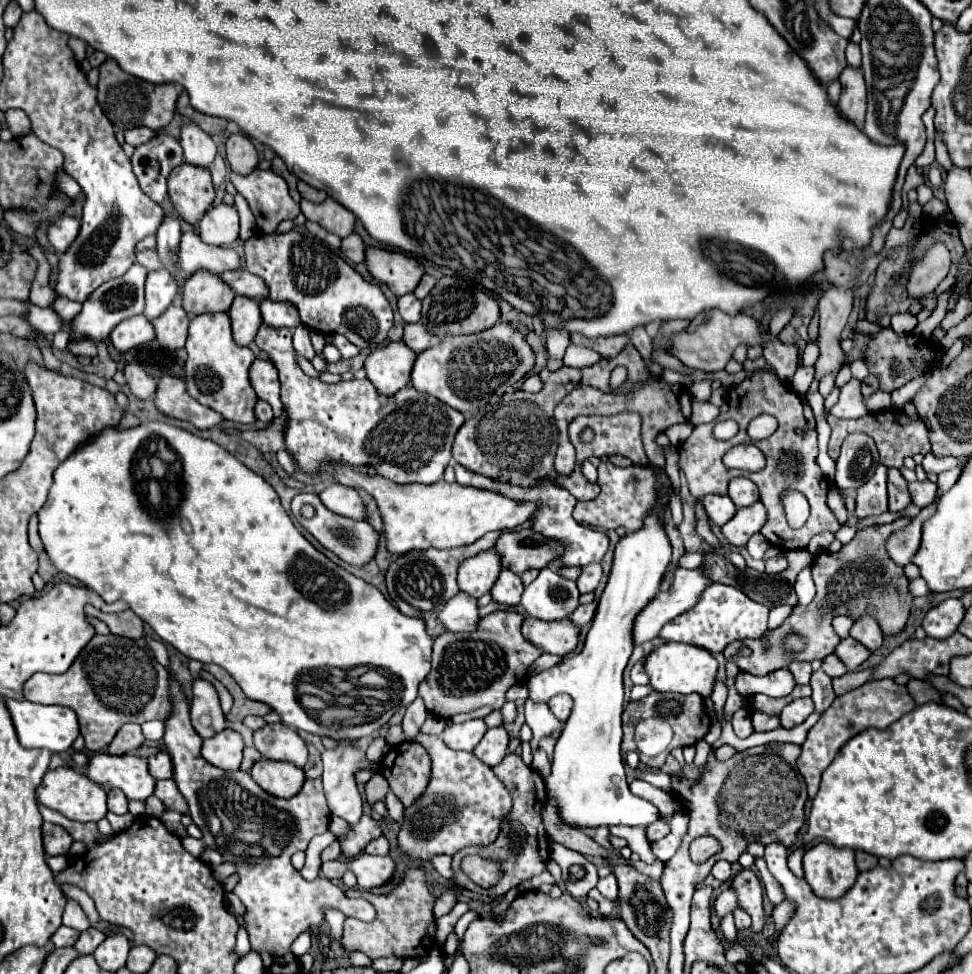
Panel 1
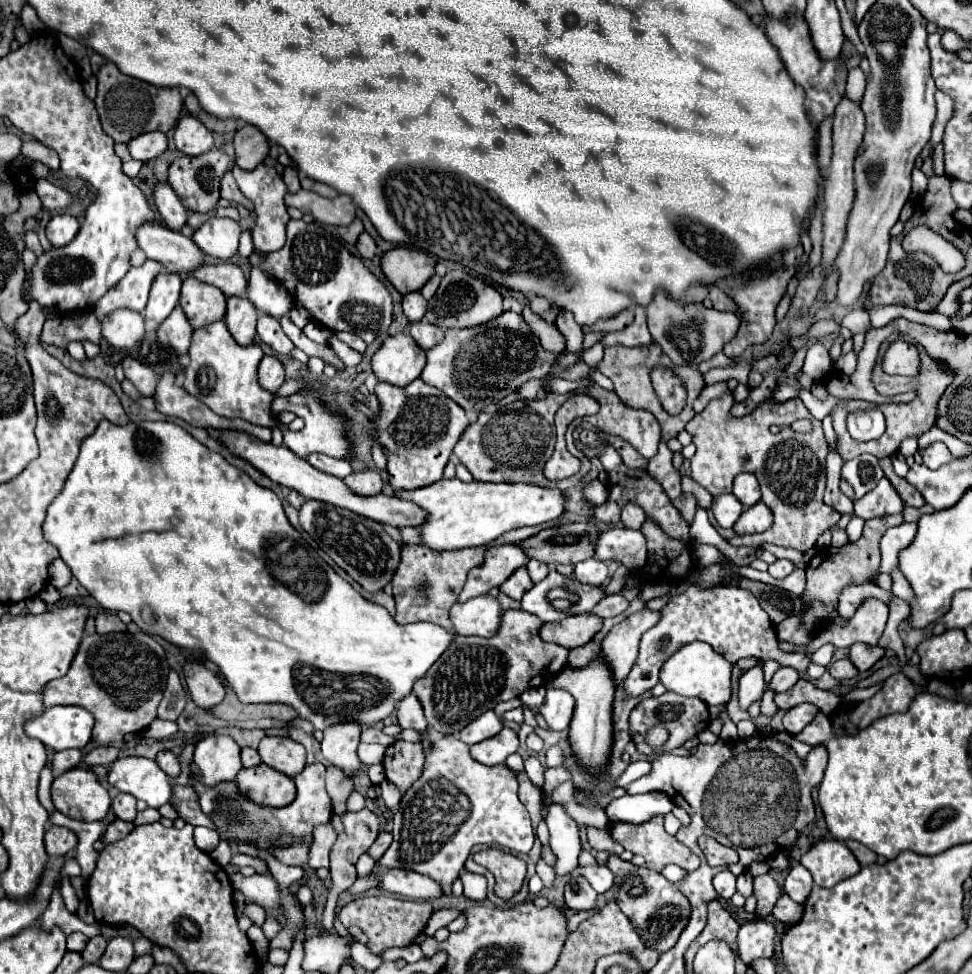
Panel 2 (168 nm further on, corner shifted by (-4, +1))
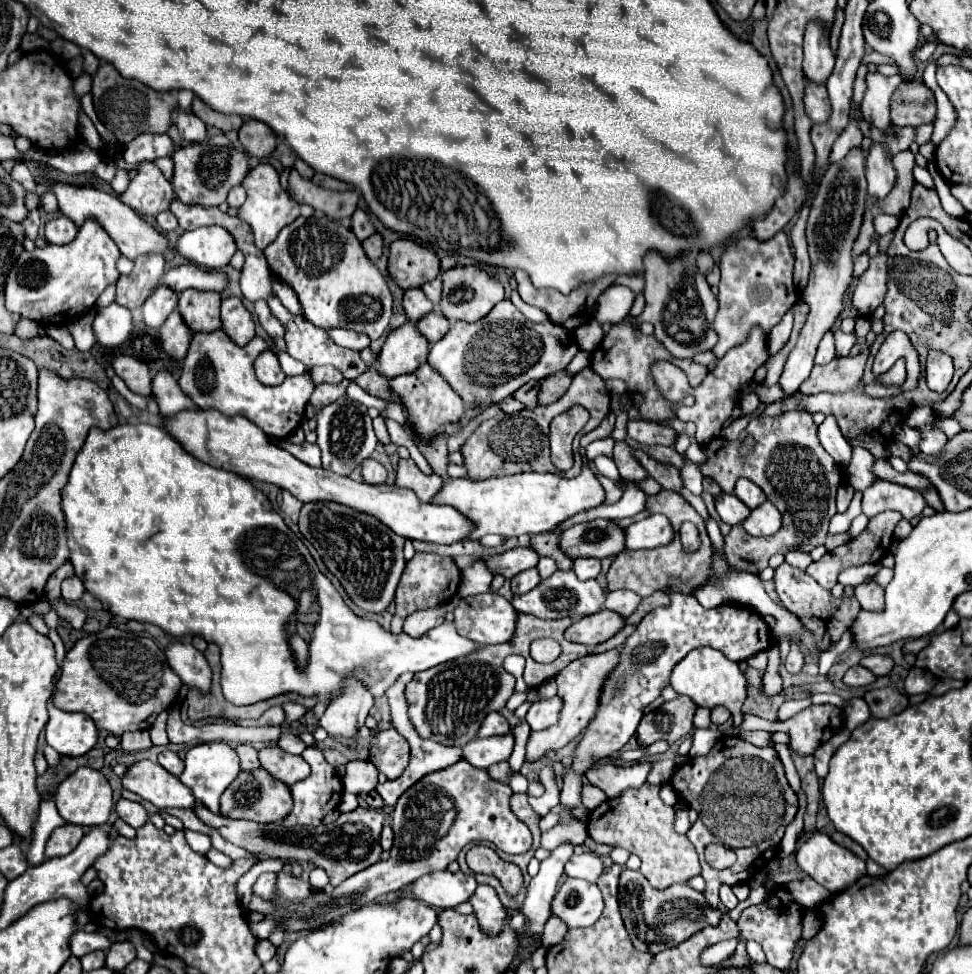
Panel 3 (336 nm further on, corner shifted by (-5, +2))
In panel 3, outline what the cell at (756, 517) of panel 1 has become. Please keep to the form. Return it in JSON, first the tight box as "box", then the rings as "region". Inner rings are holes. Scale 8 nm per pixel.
{"box":[743,502,781,536],"region":[[[763,502],[751,510],[751,516],[743,522],[743,528],[751,536],[771,536],[781,528],[781,514],[771,502]]]}

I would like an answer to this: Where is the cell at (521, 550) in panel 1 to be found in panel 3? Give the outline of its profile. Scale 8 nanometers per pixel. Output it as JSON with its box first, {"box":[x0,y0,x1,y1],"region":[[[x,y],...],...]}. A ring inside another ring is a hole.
{"box":[561,520,625,558],"region":[[[589,520],[563,532],[561,548],[571,558],[607,558],[625,550],[625,528],[613,520]]]}

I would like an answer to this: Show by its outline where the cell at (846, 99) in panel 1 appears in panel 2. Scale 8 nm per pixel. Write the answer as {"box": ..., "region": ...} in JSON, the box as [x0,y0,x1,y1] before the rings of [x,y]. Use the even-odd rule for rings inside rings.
{"box":[822,97,866,269],"region":[[[842,97],[836,111],[834,111],[834,155],[832,163],[828,167],[828,177],[826,177],[826,215],[824,215],[824,249],[822,249],[822,267],[830,269],[834,255],[838,255],[844,235],[846,235],[846,219],[854,201],[854,159],[858,155],[858,147],[862,145],[862,137],[866,131],[866,119],[862,113],[860,103],[850,101],[848,97]]]}

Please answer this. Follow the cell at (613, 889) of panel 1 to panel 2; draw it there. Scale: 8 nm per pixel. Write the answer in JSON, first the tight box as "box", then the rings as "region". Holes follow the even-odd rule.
{"box":[578,865,614,893],"region":[[[606,865],[600,867],[578,867],[578,873],[584,875],[596,893],[606,893],[614,885],[614,875]]]}

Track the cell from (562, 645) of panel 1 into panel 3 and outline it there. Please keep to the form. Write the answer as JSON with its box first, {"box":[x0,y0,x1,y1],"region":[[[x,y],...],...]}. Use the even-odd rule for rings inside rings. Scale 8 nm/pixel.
{"box":[565,610,625,648],"region":[[[601,610],[597,614],[591,614],[591,616],[585,616],[577,622],[573,622],[567,628],[565,636],[571,642],[579,642],[579,644],[593,648],[593,646],[613,638],[623,626],[625,626],[623,616],[619,616],[617,612],[611,612],[611,610]]]}

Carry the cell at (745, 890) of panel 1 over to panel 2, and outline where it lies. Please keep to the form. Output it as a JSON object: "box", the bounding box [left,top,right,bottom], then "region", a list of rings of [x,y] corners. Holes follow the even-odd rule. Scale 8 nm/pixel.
{"box":[754,875,782,919],"region":[[[760,875],[754,877],[754,897],[756,897],[756,917],[764,919],[772,913],[774,903],[778,901],[782,889],[770,875]]]}

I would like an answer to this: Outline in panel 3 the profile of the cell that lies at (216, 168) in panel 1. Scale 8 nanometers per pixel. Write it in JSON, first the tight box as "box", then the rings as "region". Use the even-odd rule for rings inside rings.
{"box":[227,186,245,208],"region":[[[235,186],[235,188],[229,192],[227,204],[229,204],[231,208],[239,208],[243,202],[245,202],[245,190],[243,190],[243,186]]]}

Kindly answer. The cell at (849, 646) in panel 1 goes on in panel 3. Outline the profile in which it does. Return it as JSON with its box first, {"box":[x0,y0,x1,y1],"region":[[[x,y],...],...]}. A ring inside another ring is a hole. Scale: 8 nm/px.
{"box":[861,654,893,676],"region":[[[871,654],[871,656],[865,656],[863,660],[861,660],[861,664],[867,668],[867,670],[871,670],[875,676],[887,676],[889,672],[891,672],[891,668],[893,668],[893,658],[891,656],[887,656],[887,654]]]}

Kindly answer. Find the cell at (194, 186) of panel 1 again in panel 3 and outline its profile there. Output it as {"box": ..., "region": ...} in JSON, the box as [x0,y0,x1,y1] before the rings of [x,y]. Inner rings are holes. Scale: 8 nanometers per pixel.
{"box":[173,134,249,206],"region":[[[217,134],[205,142],[193,142],[185,148],[173,152],[175,174],[173,188],[175,196],[187,204],[199,206],[219,206],[227,200],[227,194],[233,186],[239,186],[249,170],[249,158],[243,150],[235,148],[225,134]]]}

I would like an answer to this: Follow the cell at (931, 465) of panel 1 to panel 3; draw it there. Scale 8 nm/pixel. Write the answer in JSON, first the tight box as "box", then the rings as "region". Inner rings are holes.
{"box":[919,424,947,454],"region":[[[933,424],[919,428],[919,432],[921,432],[919,450],[925,454],[937,454],[947,444],[947,436],[939,428],[935,428]]]}

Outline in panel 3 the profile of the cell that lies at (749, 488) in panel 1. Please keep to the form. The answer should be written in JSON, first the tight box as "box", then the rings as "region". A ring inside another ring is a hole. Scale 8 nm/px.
{"box":[735,480,767,510],"region":[[[737,480],[737,486],[735,486],[735,496],[739,496],[751,510],[757,508],[759,504],[763,504],[767,500],[767,496],[763,494],[763,490],[759,486],[755,486],[751,480]]]}

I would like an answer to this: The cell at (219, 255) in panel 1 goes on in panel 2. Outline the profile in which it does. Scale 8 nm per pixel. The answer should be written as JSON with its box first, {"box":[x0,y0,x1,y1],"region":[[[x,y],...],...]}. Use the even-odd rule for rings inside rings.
{"box":[138,223,204,273],"region":[[[146,223],[138,229],[138,247],[170,273],[192,273],[204,265],[204,253],[192,237],[168,231],[158,223]]]}

